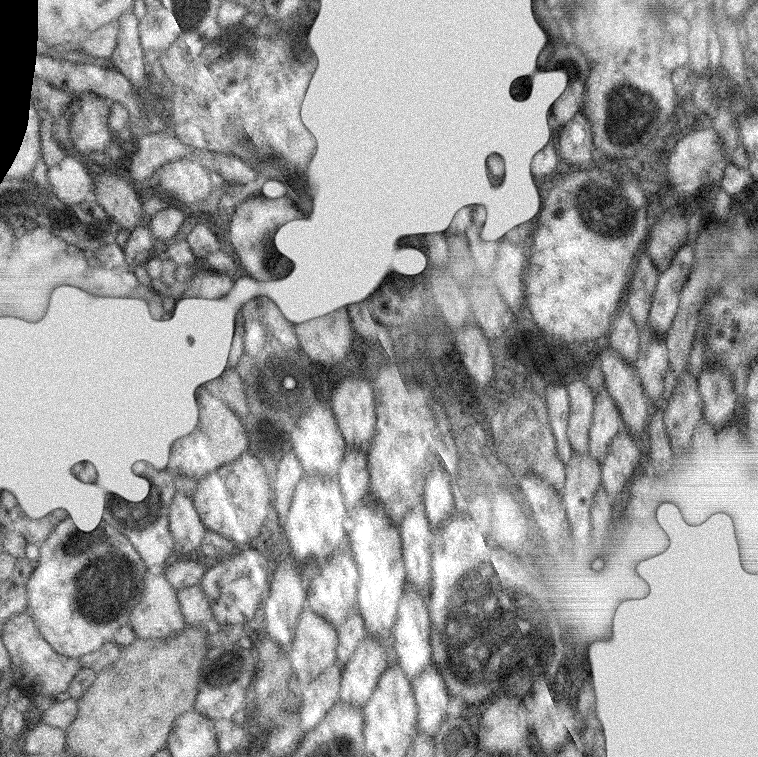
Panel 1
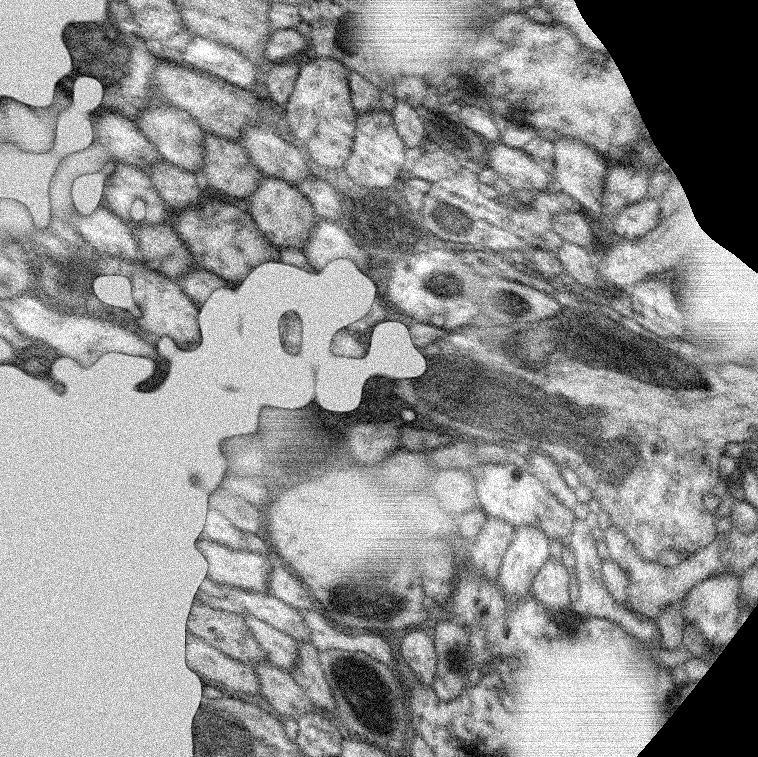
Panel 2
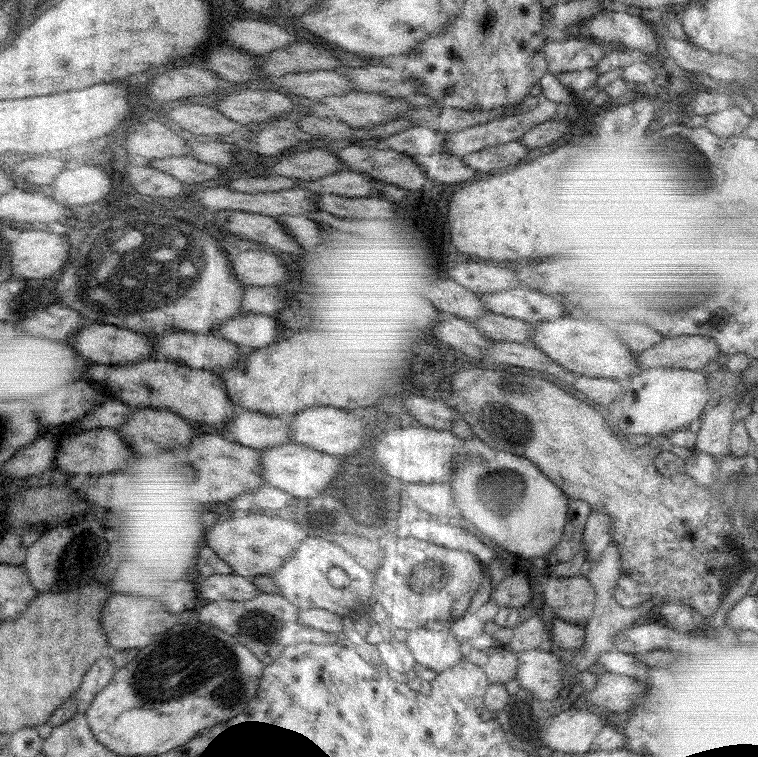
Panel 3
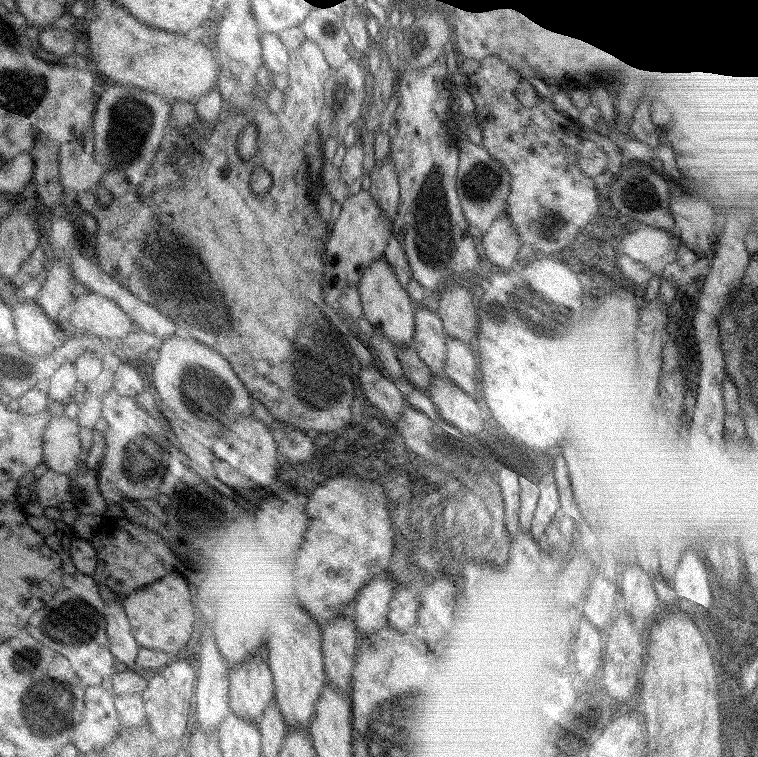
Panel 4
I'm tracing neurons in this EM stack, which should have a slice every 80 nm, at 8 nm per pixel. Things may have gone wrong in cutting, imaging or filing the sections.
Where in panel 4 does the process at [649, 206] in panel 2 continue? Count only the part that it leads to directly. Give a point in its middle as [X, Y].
[33, 330]

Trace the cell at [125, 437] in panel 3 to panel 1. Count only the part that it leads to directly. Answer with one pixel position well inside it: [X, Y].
[334, 590]

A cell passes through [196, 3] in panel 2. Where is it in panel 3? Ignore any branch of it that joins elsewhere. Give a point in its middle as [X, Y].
[19, 676]

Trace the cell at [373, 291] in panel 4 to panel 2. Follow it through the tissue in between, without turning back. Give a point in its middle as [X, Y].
[518, 495]

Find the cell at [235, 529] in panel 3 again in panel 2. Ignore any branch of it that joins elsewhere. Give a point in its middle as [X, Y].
[320, 109]

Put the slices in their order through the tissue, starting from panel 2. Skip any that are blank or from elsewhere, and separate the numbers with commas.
2, 4, 1, 3

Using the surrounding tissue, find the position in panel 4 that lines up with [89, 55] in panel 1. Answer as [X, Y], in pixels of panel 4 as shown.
[10, 188]

